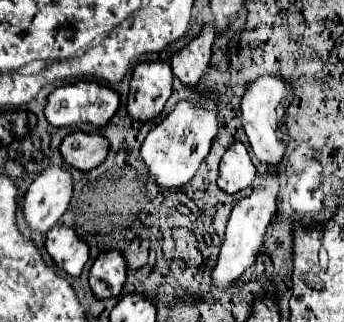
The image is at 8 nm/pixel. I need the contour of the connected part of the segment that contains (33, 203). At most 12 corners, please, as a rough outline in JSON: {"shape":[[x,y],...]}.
{"shape":[[47,167],[23,197],[31,231],[47,233],[65,213],[73,179]]}

